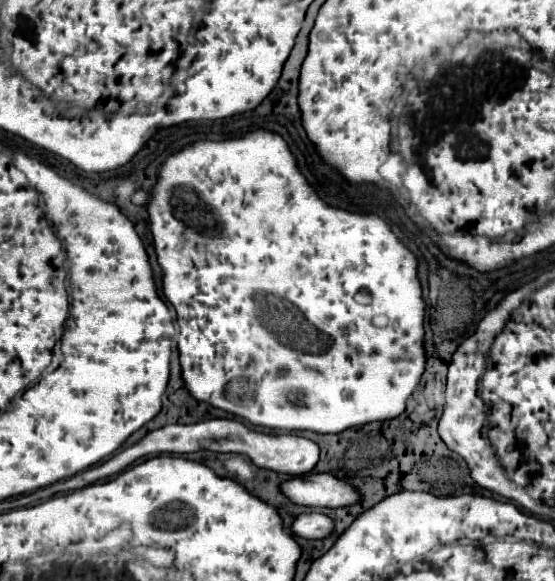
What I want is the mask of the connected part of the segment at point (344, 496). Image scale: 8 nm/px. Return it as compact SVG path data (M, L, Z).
M310 473L282 483L282 493L296 505L340 509L362 501L362 495L350 483L332 473Z

